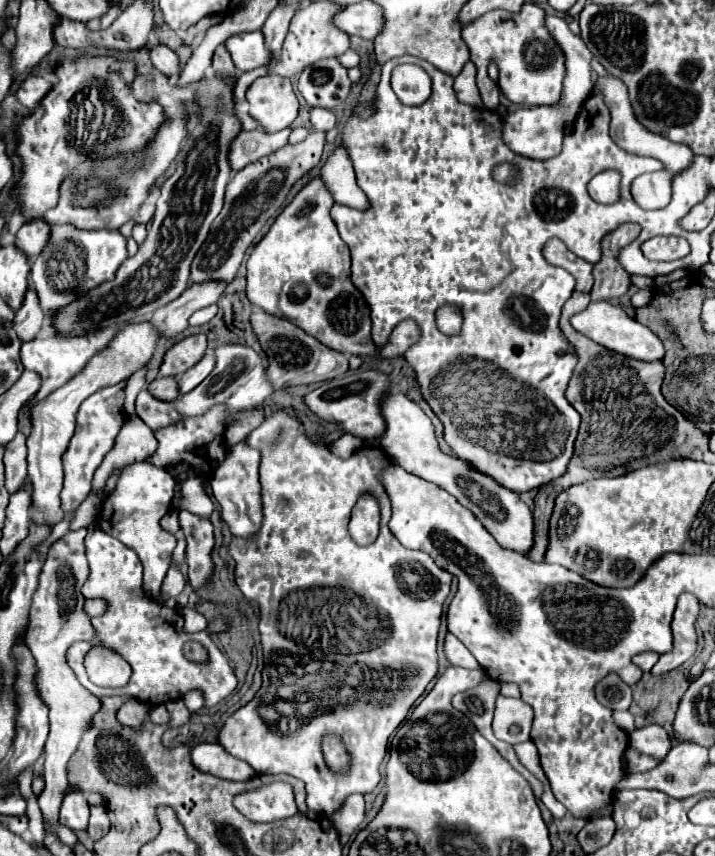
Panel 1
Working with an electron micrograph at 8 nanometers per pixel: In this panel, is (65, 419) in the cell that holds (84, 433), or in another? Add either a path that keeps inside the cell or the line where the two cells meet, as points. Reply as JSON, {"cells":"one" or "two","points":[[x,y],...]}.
{"cells":"two","points":[[64,510],[60,497],[64,482],[62,457],[67,451],[75,431],[76,415],[79,406],[83,400],[86,400],[97,390],[119,384]]}

